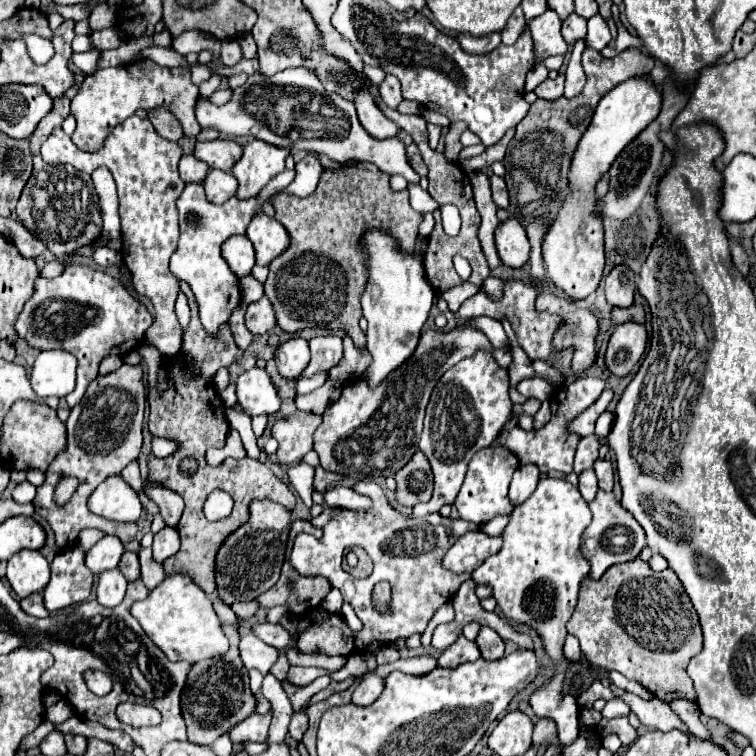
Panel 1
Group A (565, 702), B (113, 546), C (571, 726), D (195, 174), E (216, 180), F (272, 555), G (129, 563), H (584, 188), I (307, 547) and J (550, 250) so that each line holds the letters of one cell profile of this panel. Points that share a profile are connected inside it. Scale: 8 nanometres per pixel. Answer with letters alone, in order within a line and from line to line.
A C
B
D
E
F
G
H J
I

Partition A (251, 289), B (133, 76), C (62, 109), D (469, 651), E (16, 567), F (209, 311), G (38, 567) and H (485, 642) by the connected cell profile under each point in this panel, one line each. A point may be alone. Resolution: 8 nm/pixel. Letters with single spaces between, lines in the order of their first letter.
A
B
C
D
E G
F
H

